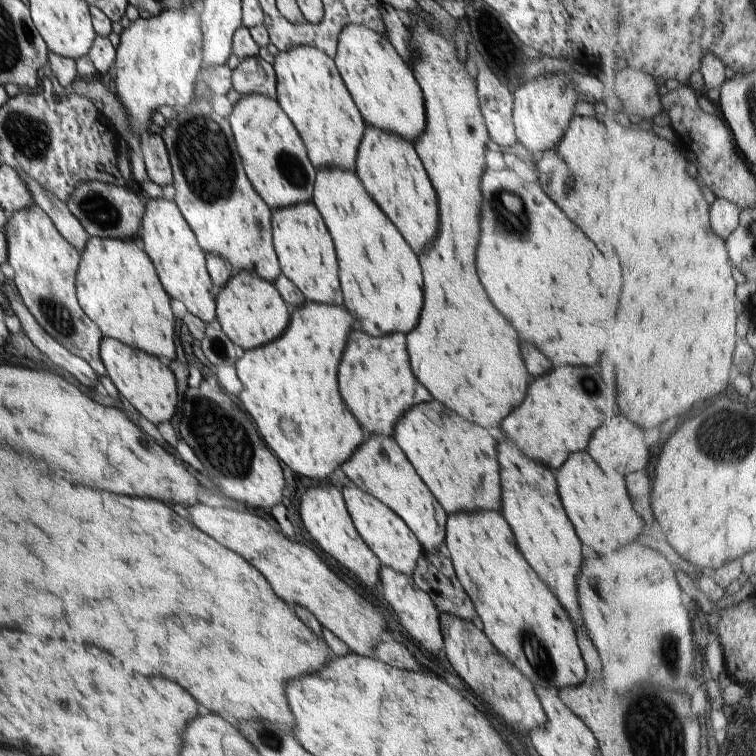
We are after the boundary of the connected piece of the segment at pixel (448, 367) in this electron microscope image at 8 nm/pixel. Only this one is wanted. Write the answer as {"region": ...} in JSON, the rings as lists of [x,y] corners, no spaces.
{"region":[[[423,11],[420,14],[412,14],[408,34],[414,54],[411,69],[418,86],[422,89],[426,109],[426,128],[413,144],[440,200],[438,236],[420,258],[424,276],[424,308],[418,326],[406,336],[410,366],[414,376],[446,408],[460,414],[468,422],[480,424],[484,428],[498,428],[500,422],[506,418],[506,414],[510,414],[510,410],[514,410],[524,402],[526,388],[529,386],[528,372],[518,352],[518,334],[488,300],[474,266],[474,254],[480,236],[478,214],[482,202],[478,184],[486,168],[484,148],[488,142],[488,130],[484,126],[477,84],[474,84],[466,68],[466,61],[459,60],[457,56],[454,33],[444,28],[428,12]]]}

